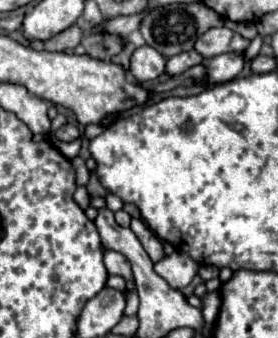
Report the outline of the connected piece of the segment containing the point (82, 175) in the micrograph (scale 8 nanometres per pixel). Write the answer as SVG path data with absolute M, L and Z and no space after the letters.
M73 158L71 164L73 164L73 168L75 168L75 184L77 184L77 186L85 186L87 180L89 180L89 170L87 170L87 166L85 166L85 160Z

